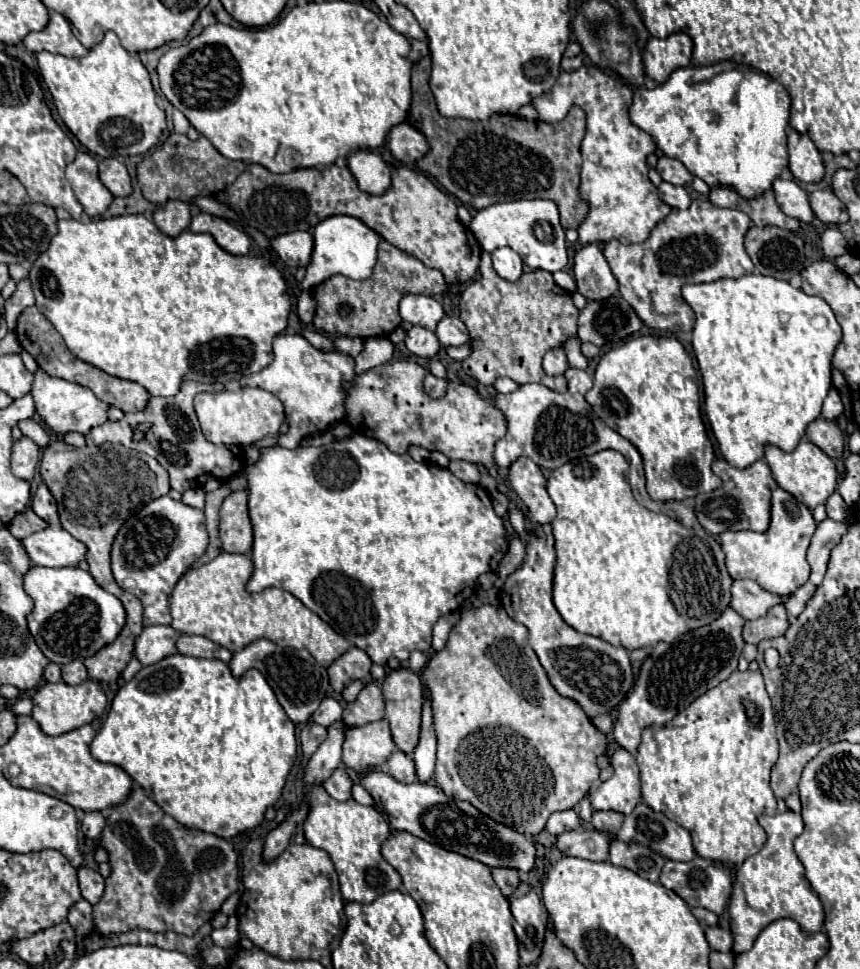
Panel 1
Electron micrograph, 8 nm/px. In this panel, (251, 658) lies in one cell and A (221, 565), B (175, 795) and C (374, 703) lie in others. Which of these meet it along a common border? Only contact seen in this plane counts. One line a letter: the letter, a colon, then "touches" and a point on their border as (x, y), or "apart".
A: touches (284, 646)
B: touches (270, 688)
C: apart

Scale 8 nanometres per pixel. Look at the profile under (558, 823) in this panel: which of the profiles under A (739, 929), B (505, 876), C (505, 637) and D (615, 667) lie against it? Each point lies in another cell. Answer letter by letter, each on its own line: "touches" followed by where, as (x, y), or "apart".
A: apart
B: apart
C: touches (555, 812)
D: apart

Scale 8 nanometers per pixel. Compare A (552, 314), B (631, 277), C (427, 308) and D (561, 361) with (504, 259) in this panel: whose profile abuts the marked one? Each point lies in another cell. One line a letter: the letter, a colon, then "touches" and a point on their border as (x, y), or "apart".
A: touches (503, 278)
B: apart
C: apart
D: apart

